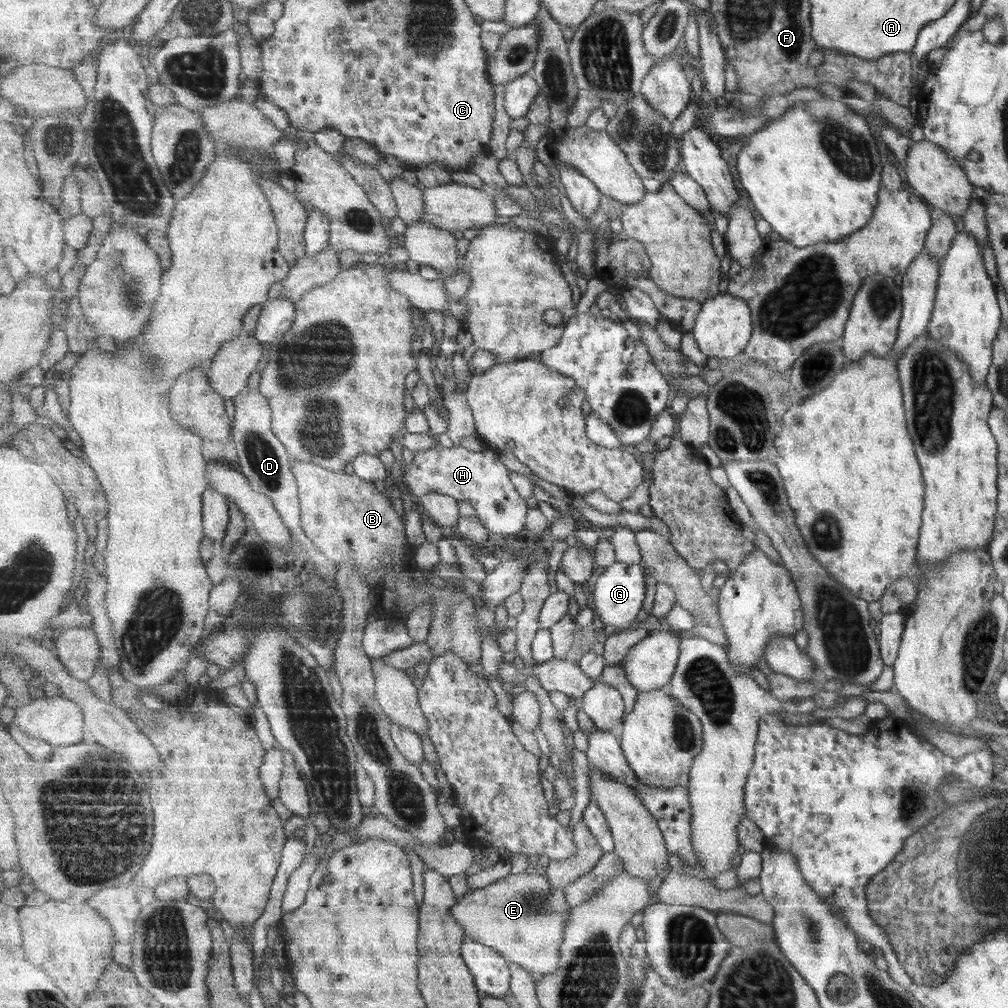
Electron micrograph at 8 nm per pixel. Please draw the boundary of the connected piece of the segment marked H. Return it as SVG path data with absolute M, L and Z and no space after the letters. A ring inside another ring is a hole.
M438 444L435 448L414 453L412 462L397 470L396 474L407 491L420 498L431 492L440 492L458 501L472 502L476 516L490 532L517 535L526 527L529 509L527 500L519 496L513 482L509 480L509 470L492 448L473 452L461 445L447 448Z

